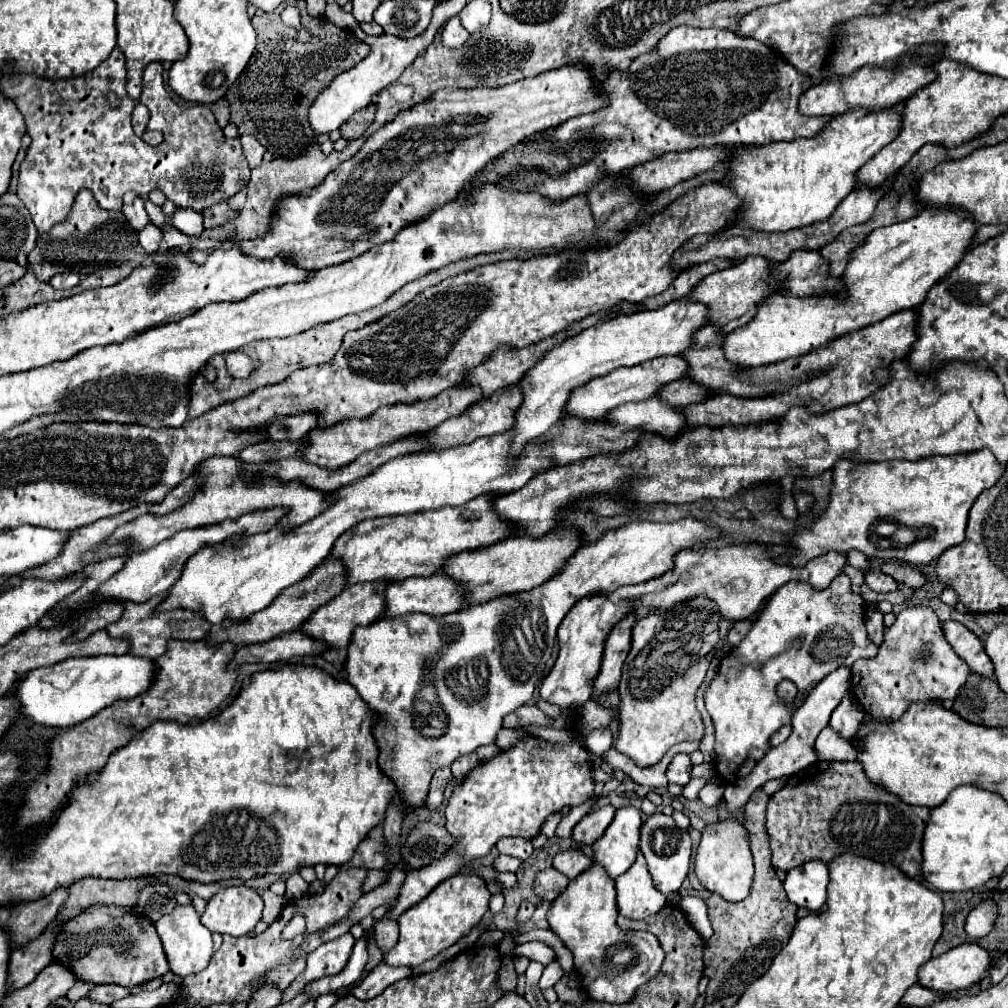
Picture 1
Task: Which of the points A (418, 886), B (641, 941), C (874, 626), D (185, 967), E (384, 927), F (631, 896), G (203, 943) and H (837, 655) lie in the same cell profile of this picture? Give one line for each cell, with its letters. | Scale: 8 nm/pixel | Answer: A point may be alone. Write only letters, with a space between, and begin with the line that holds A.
A
B
C
D G
E
F
H

